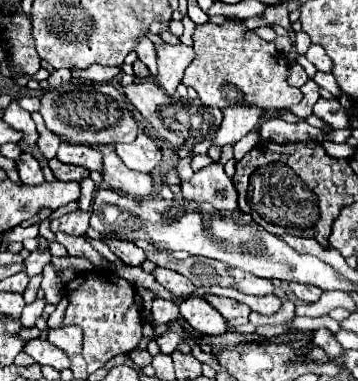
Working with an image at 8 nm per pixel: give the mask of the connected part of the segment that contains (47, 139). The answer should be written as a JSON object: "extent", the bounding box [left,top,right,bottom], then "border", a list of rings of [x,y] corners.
{"extent":[32,113,60,159],"border":[[[32,113],[32,119],[36,123],[36,129],[40,133],[40,139],[38,139],[38,149],[40,153],[46,157],[46,159],[54,159],[56,157],[56,151],[58,151],[58,145],[60,145],[60,137],[56,137],[54,133],[50,133],[46,127],[44,127],[44,121],[42,121],[42,115],[40,113]]]}

